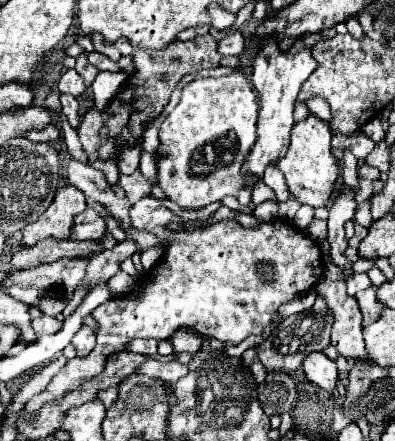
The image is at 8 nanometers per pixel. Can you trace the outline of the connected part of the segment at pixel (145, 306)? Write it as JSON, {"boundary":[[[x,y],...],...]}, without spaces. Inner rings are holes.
{"boundary":[[[144,197],[138,203],[132,205],[130,209],[130,223],[132,227],[140,229],[140,231],[148,231],[154,233],[156,237],[164,239],[164,237],[176,237],[178,241],[174,241],[172,245],[168,245],[162,261],[158,263],[156,269],[150,269],[148,273],[144,273],[138,283],[134,285],[134,289],[126,295],[120,297],[112,297],[108,299],[104,305],[98,305],[92,311],[92,317],[96,319],[98,327],[96,327],[96,347],[92,349],[92,353],[88,357],[76,357],[70,359],[60,373],[48,383],[48,387],[32,397],[26,407],[24,407],[24,419],[26,421],[34,421],[36,413],[44,407],[44,405],[52,405],[64,399],[64,395],[68,395],[70,391],[80,389],[80,385],[88,379],[94,379],[100,371],[104,371],[106,361],[112,353],[120,353],[124,351],[124,347],[132,341],[132,339],[170,339],[174,331],[178,329],[192,329],[194,333],[206,337],[206,339],[218,339],[230,345],[238,345],[240,341],[244,341],[250,335],[260,335],[264,331],[264,327],[272,321],[272,317],[276,315],[276,309],[286,303],[292,301],[296,295],[312,289],[320,277],[322,277],[322,259],[320,259],[320,249],[318,243],[312,241],[308,235],[292,229],[290,225],[286,225],[284,221],[272,219],[270,223],[262,223],[258,227],[242,227],[232,219],[224,219],[218,221],[206,229],[196,229],[198,223],[190,223],[190,221],[182,221],[178,215],[170,213],[160,199],[154,197]],[[166,223],[186,223],[186,231],[182,233],[174,233],[166,229]]]}

